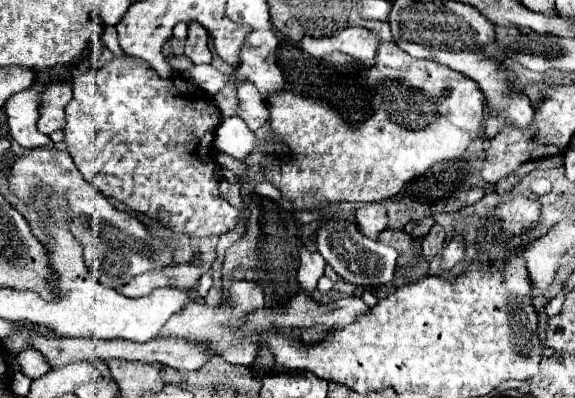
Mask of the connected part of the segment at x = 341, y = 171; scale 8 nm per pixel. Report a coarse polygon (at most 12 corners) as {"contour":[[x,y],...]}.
{"contour":[[379,45],[371,117],[267,99],[293,149],[263,173],[297,209],[373,203],[481,129],[479,85]]}

